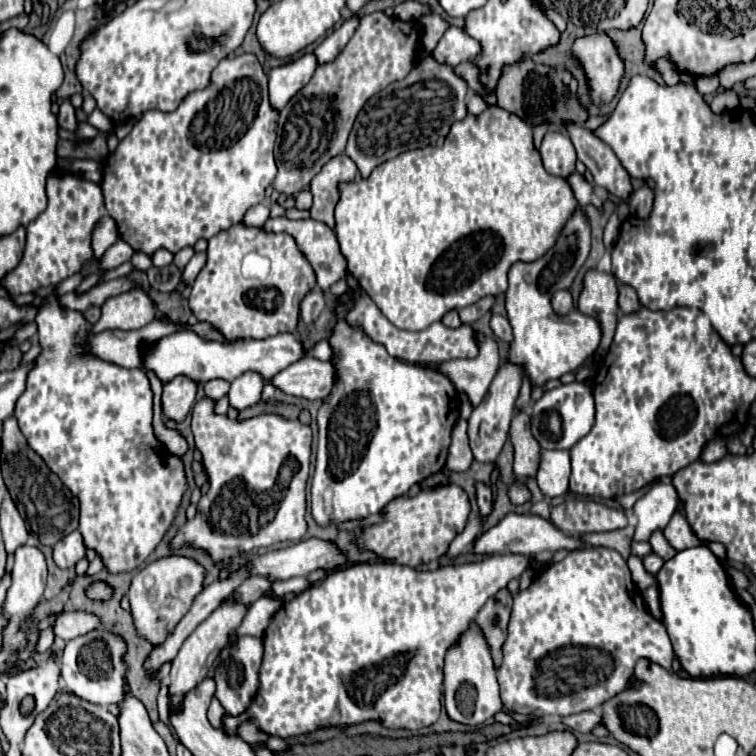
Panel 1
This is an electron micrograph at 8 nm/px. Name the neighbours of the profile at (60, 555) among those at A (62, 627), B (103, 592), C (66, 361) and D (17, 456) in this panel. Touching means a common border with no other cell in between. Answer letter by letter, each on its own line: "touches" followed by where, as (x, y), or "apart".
A: apart
B: apart
C: touches (82, 539)
D: touches (65, 535)

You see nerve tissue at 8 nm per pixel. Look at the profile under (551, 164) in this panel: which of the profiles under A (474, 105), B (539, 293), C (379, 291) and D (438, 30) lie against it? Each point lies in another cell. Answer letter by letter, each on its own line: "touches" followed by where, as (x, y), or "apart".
A: apart
B: apart
C: touches (545, 168)
D: apart

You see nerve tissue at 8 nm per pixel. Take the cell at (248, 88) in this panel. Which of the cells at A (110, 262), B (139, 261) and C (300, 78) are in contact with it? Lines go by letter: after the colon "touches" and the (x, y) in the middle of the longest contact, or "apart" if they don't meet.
A: touches (127, 243)
B: touches (143, 253)
C: touches (268, 95)

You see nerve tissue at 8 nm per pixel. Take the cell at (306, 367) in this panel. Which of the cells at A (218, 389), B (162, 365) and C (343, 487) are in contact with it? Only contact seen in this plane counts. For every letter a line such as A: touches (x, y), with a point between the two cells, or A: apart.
A: apart
B: touches (289, 366)
C: touches (334, 378)

